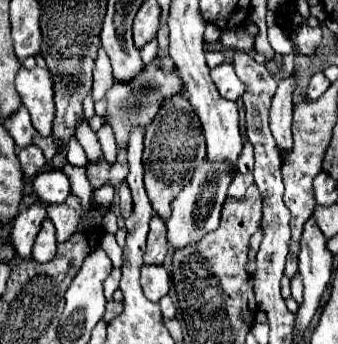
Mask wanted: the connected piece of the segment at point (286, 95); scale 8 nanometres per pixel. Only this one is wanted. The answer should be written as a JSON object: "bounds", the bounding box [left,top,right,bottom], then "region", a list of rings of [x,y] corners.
{"bounds":[269,75,297,153],"region":[[[289,75],[287,79],[278,81],[277,93],[273,97],[271,103],[271,113],[269,113],[269,123],[271,123],[271,131],[273,137],[281,149],[281,153],[285,149],[293,147],[293,137],[291,137],[291,111],[293,111],[293,91],[297,87],[295,75]]]}

